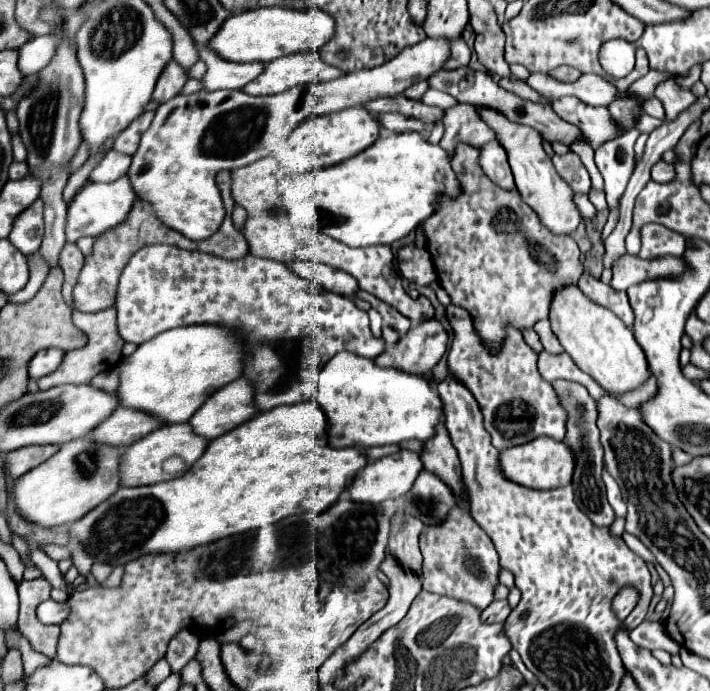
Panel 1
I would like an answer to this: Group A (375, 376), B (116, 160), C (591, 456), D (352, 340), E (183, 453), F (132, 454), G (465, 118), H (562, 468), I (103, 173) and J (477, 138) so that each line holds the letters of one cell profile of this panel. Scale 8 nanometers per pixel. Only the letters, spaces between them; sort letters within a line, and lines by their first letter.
A
B I
C
D
E F
G J
H

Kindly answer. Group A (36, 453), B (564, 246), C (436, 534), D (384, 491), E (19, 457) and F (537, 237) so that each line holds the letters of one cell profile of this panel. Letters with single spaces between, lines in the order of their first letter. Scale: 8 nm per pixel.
A E
B F
C
D

